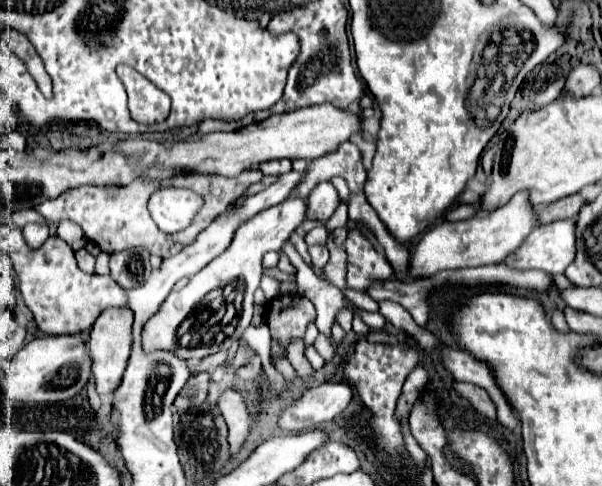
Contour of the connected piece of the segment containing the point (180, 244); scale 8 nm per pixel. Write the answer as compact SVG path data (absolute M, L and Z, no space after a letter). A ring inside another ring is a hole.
M135 179L133 183L129 183L129 187L79 187L73 191L65 191L65 195L57 199L47 199L45 203L41 203L41 207L35 207L35 211L43 215L47 223L59 223L63 219L75 221L77 225L81 225L87 239L97 243L99 249L103 251L111 253L129 247L147 247L151 255L167 259L171 255L177 255L177 251L185 249L185 245L193 243L193 239L209 225L201 223L201 211L199 211L191 227L187 227L185 231L179 231L175 235L165 235L163 231L159 231L157 225L149 221L147 199L155 189L163 185L165 185L163 181L157 183L157 181Z

